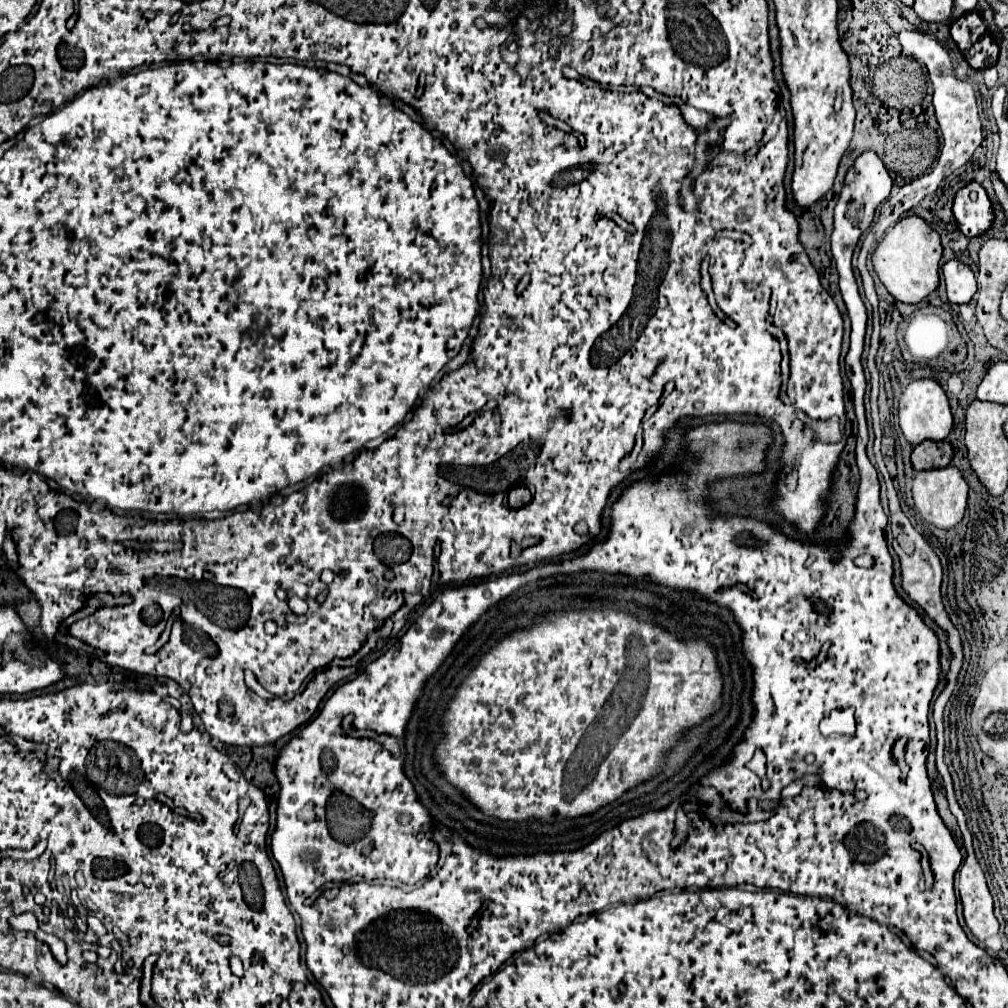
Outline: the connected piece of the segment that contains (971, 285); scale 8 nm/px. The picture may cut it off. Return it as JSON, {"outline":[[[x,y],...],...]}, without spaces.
{"outline":[[[951,259],[943,265],[943,277],[947,283],[947,297],[951,303],[969,303],[977,291],[977,281],[969,265],[961,259]]]}

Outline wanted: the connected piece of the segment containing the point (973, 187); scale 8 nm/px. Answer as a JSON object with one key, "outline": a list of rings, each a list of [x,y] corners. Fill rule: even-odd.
{"outline":[[[971,181],[955,195],[953,215],[961,233],[967,237],[977,237],[989,229],[993,221],[993,209],[985,189],[977,181]]]}

